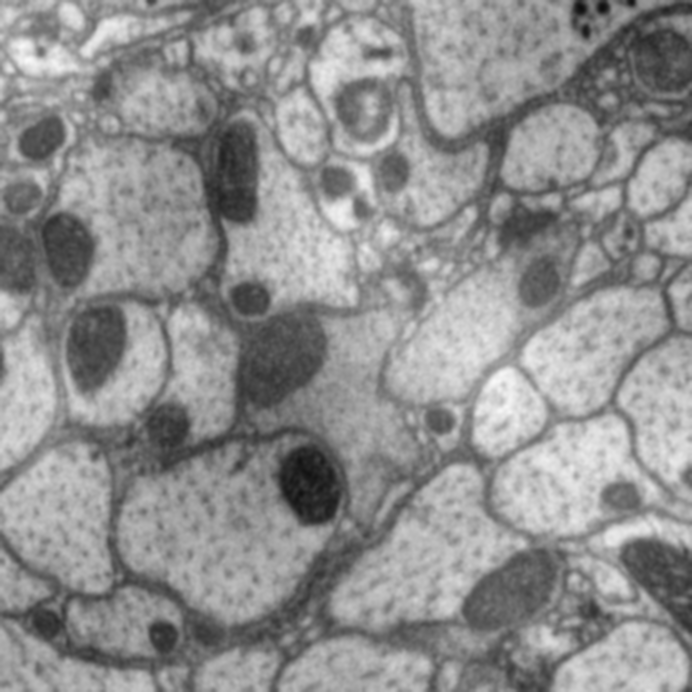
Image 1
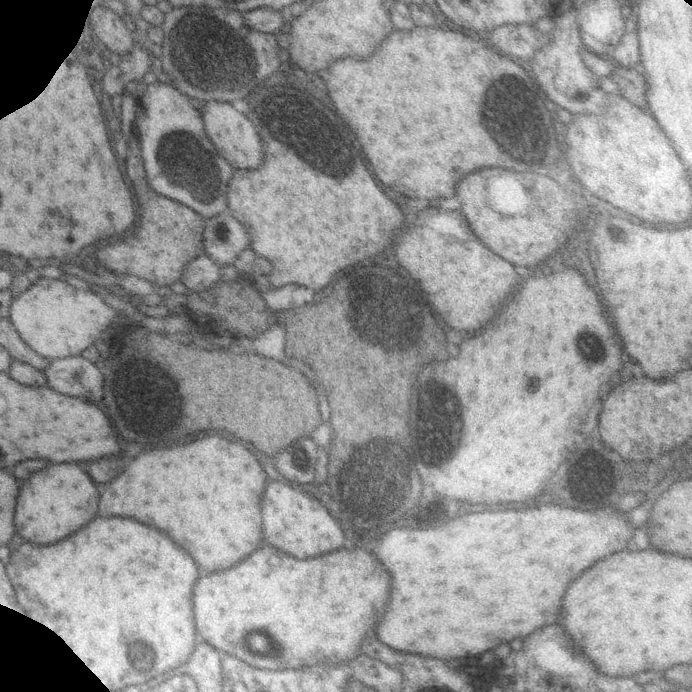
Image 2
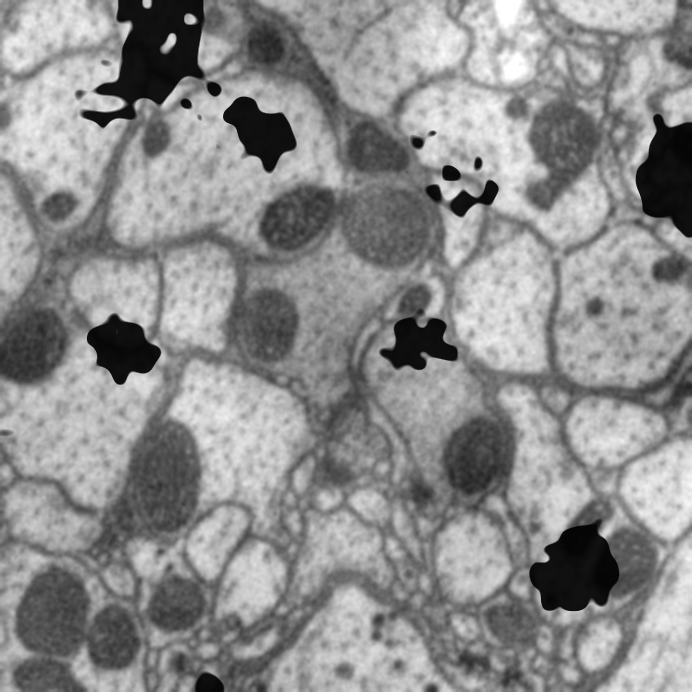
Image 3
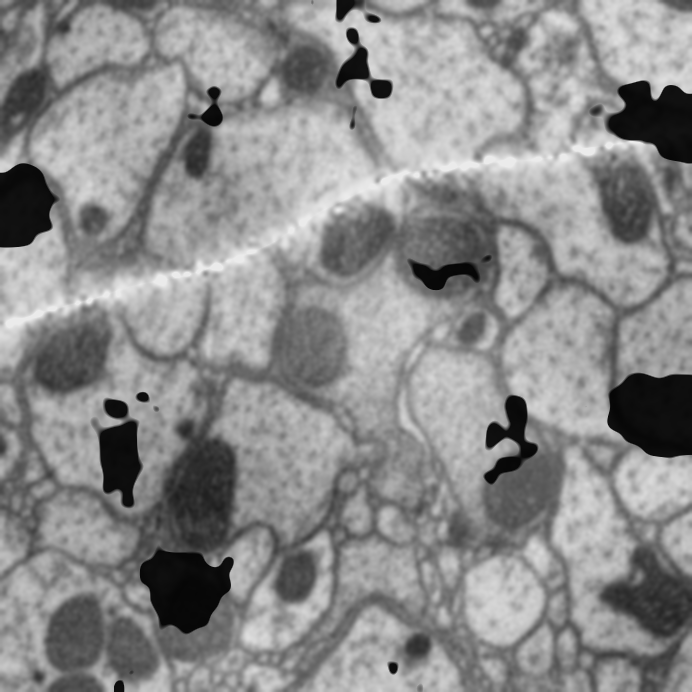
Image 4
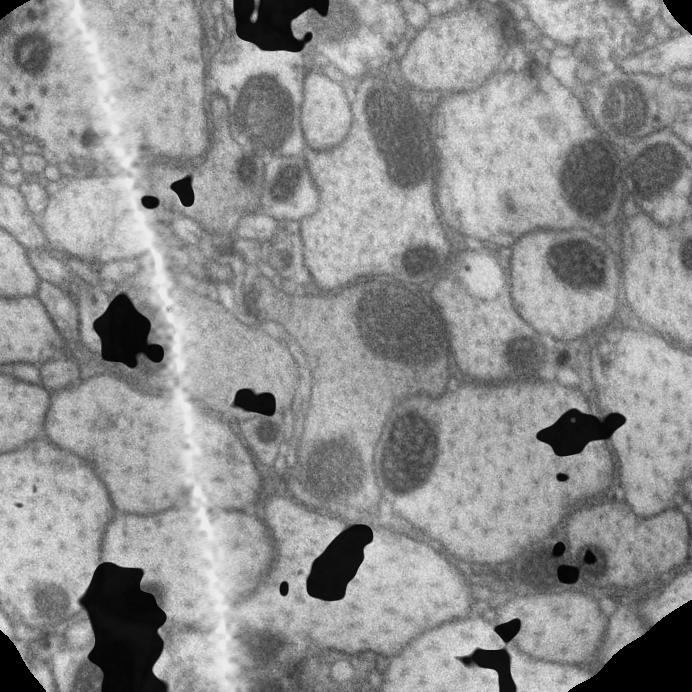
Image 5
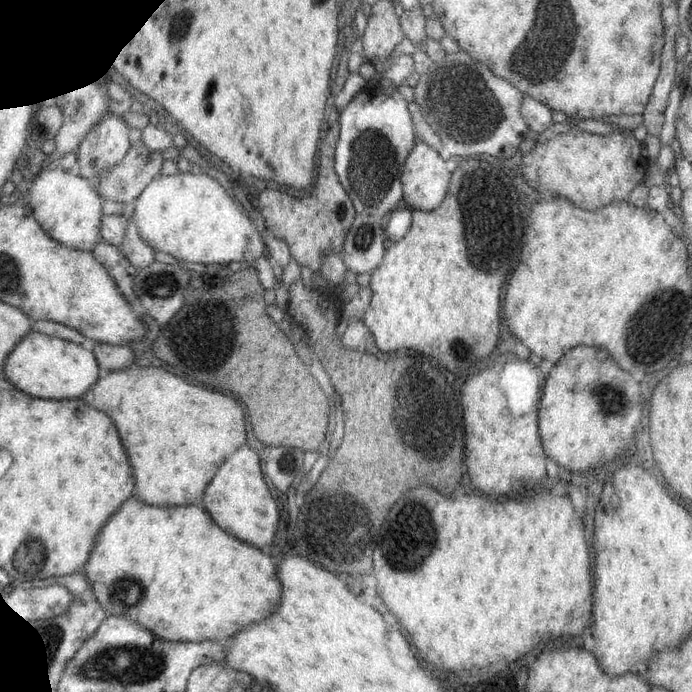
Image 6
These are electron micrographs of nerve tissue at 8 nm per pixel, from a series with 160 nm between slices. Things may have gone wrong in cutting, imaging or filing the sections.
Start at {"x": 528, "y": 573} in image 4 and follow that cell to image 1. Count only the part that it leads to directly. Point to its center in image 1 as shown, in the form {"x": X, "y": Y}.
{"x": 556, "y": 145}

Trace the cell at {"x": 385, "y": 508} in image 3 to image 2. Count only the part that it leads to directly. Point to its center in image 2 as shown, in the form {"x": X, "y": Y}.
{"x": 202, "y": 272}

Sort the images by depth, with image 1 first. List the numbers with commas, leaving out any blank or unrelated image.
1, 5, 6, 2, 4, 3

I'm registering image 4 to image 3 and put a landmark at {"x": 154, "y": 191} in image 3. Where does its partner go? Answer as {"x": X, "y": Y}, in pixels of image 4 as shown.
{"x": 187, "y": 222}

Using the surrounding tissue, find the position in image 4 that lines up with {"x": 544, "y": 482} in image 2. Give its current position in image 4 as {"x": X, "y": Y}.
{"x": 332, "y": 101}

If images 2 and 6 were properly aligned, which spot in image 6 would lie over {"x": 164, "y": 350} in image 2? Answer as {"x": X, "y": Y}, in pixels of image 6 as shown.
{"x": 248, "y": 308}

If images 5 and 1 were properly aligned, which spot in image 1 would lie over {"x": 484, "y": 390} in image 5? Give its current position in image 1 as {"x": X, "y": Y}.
{"x": 222, "y": 439}

